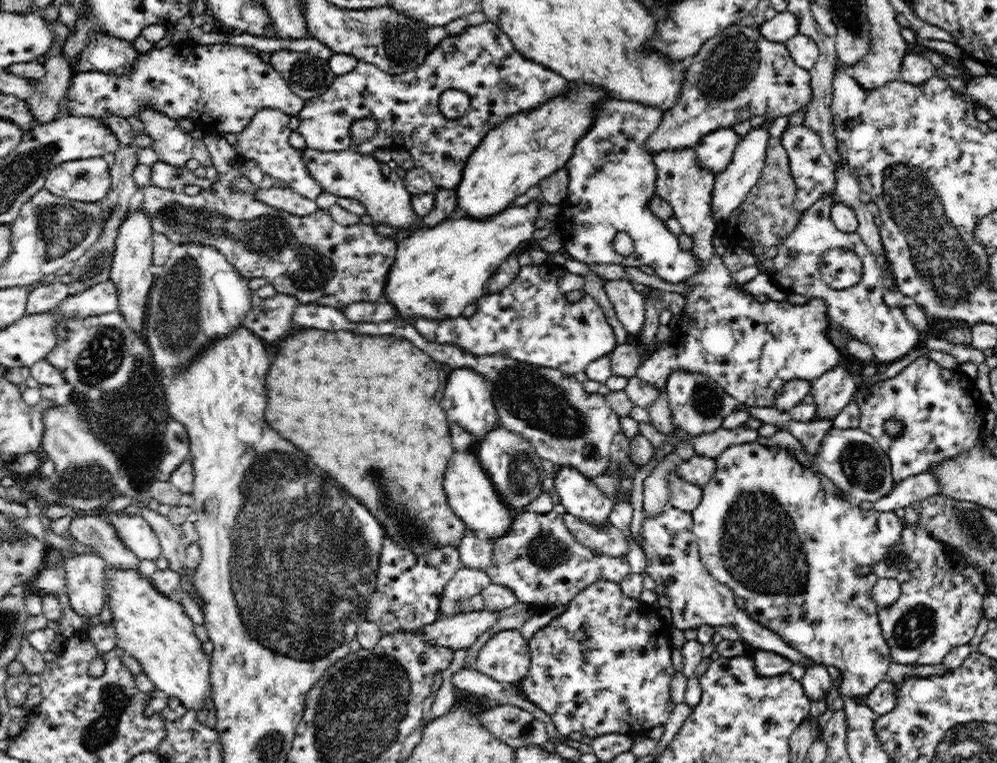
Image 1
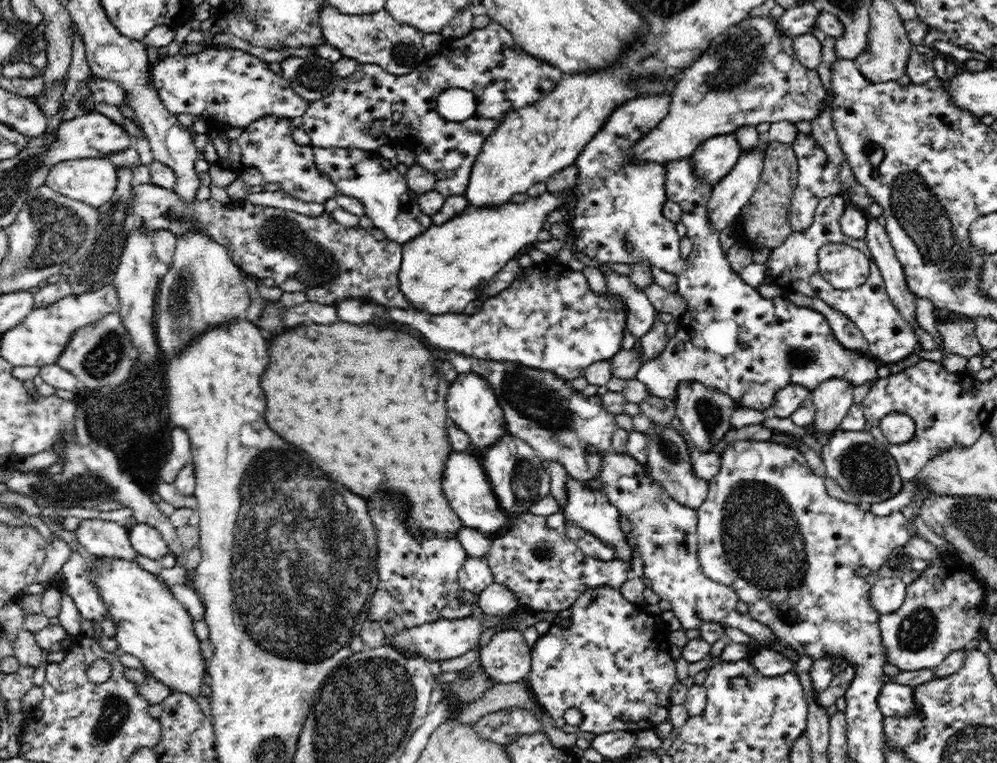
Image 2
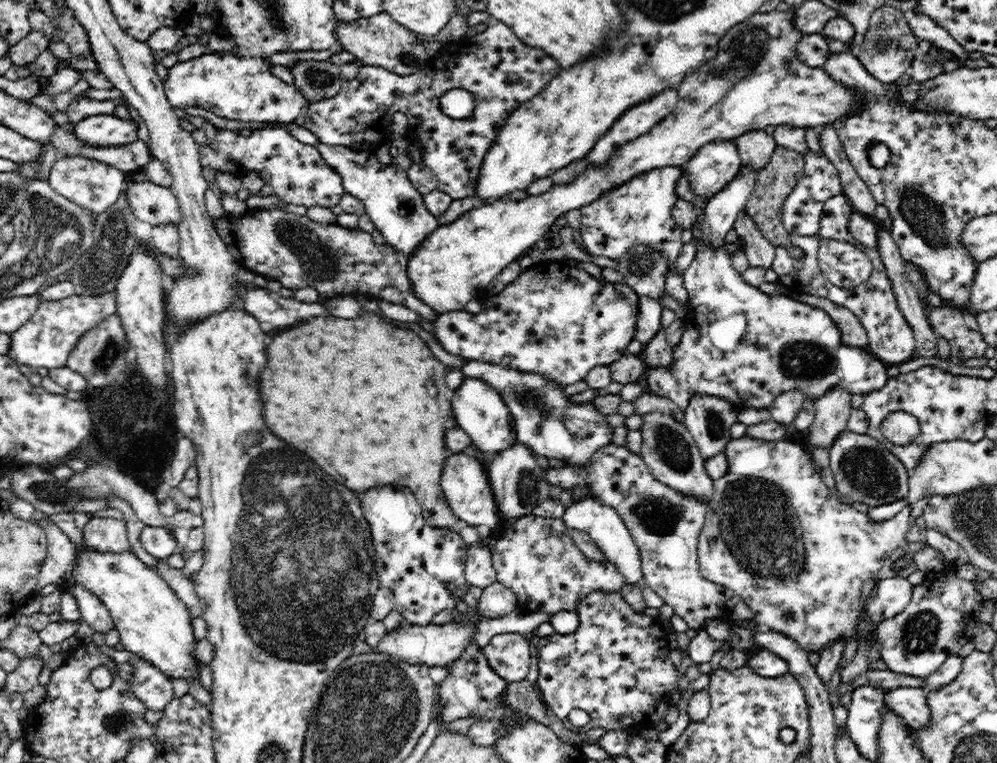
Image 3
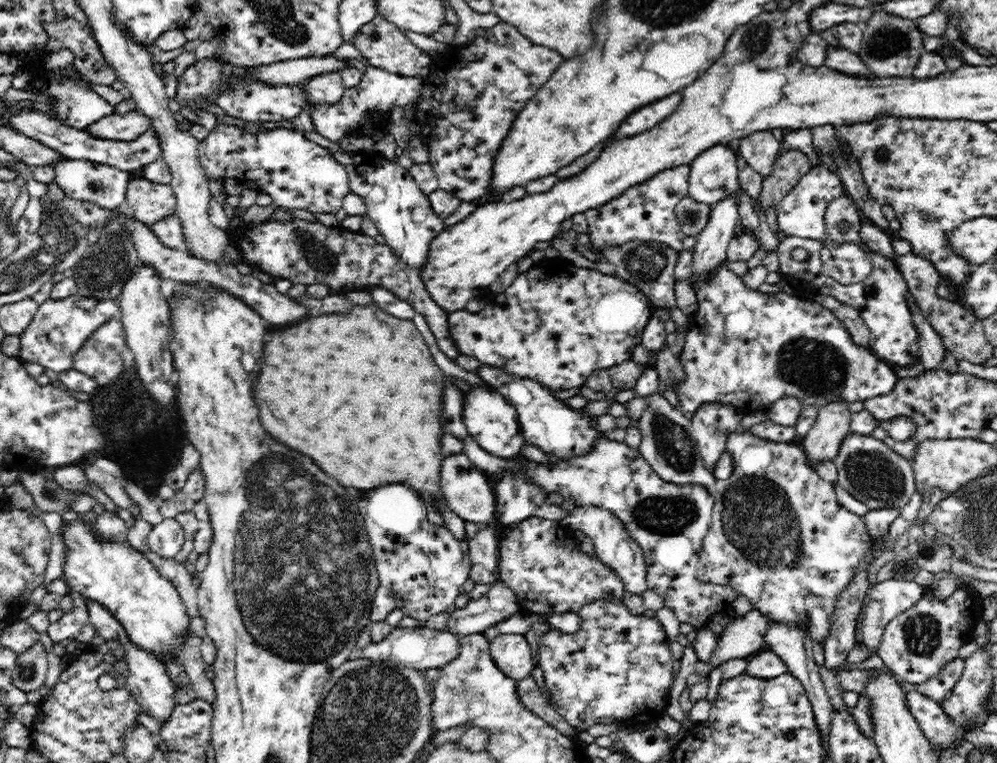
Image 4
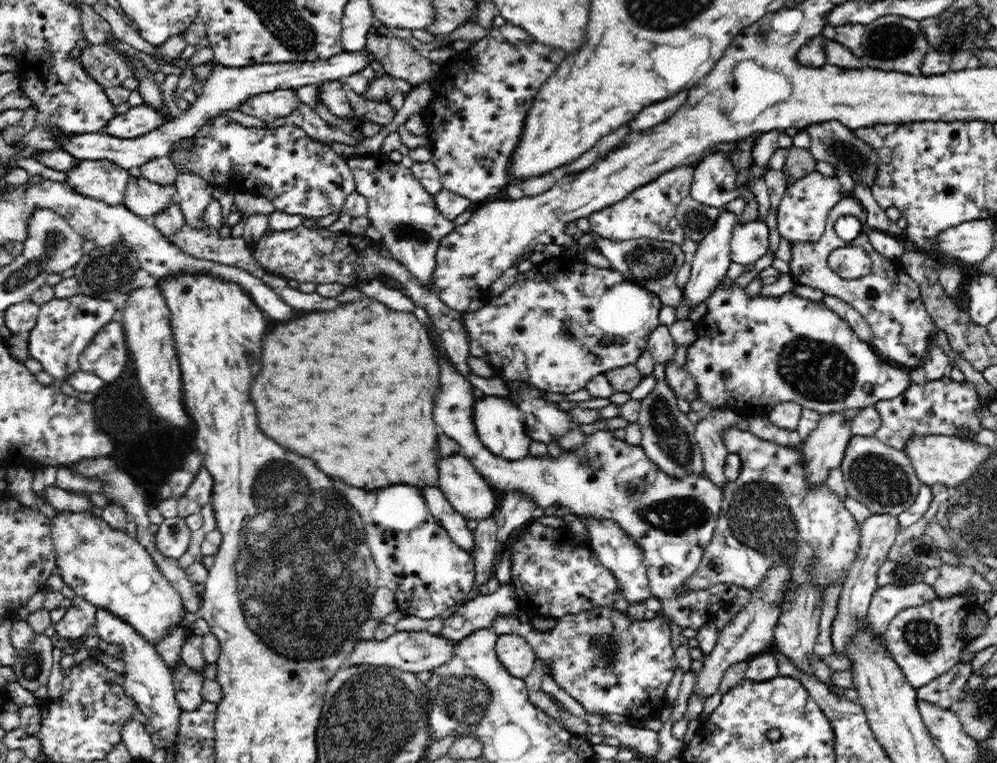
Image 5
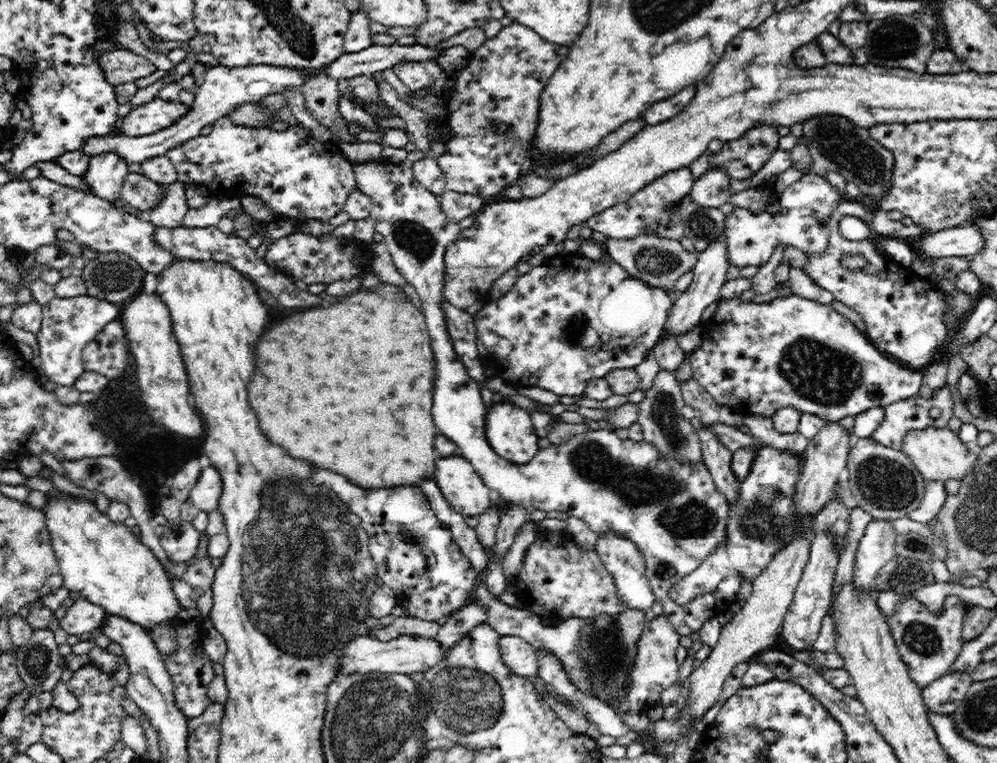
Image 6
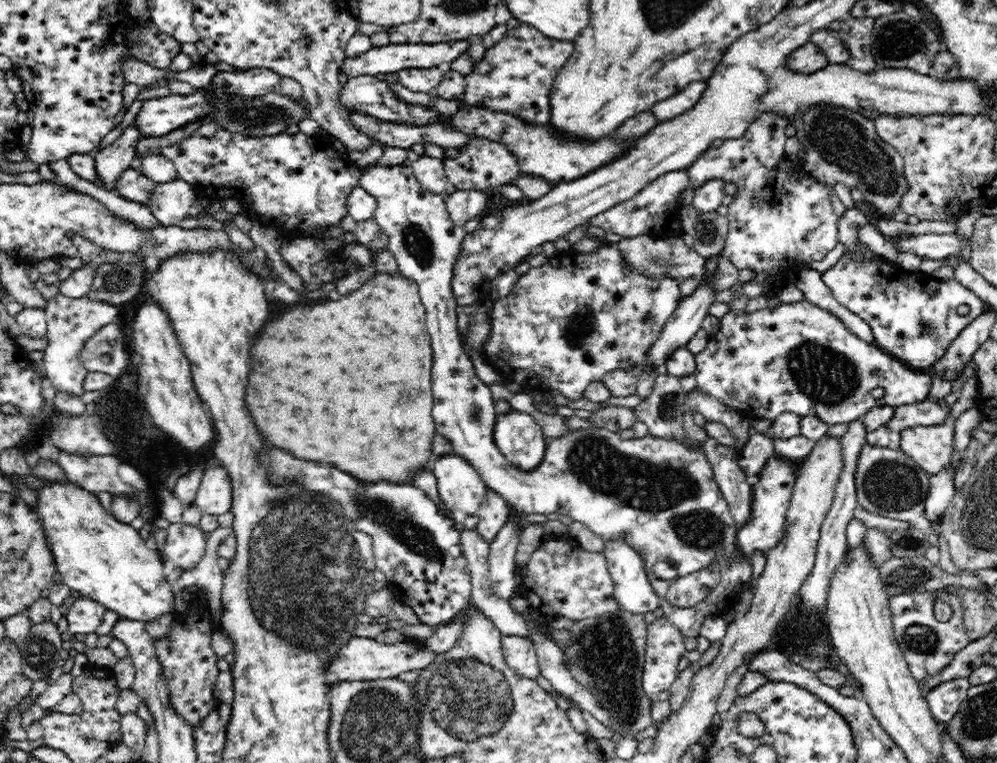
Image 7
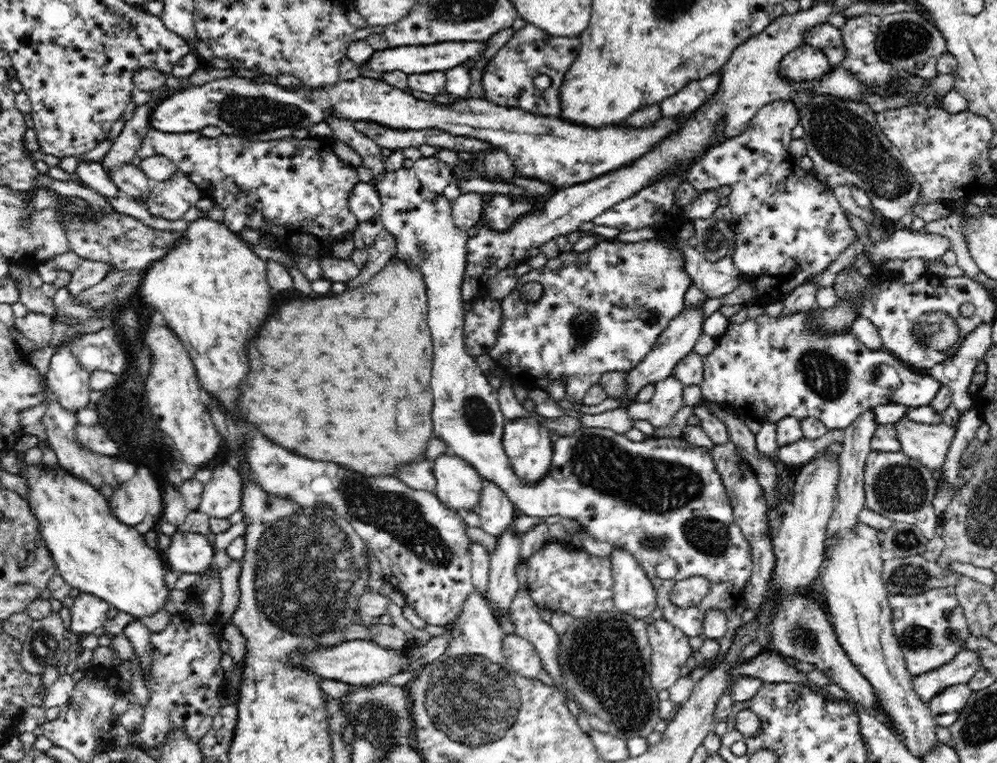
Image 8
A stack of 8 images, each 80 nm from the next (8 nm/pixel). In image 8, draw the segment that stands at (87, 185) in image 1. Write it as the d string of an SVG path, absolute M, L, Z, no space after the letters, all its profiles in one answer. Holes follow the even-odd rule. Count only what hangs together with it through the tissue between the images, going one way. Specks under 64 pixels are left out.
M169 88L164 96L154 97L149 103L137 106L132 118L126 122L120 135L114 140L112 147L99 162L109 173L109 168L117 166L118 163L130 163L137 155L137 150L144 141L146 134L152 129L152 113L156 106L166 101L172 94L182 92L183 89L170 91Z

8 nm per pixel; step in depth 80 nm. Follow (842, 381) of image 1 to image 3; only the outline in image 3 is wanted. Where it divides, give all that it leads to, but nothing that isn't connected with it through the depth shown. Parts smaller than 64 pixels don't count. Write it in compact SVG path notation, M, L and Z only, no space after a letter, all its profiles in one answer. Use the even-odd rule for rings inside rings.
M836 387L813 401L815 419L806 435L809 438L808 450L816 447L831 448L831 444L840 433L847 430L847 422L851 413L850 404L852 393Z

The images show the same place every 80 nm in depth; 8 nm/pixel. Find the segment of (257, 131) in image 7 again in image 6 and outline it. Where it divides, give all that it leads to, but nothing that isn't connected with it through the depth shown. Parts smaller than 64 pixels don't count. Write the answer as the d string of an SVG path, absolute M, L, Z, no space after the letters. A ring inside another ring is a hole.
M157 96L142 106L133 107L126 116L120 119L120 135L128 137L159 133L168 126L176 125L193 106L177 102L165 102ZM261 102L244 103L240 107L234 108L232 112L227 112L230 122L234 126L248 126L249 129L270 129L269 123L280 121L280 111L269 111Z

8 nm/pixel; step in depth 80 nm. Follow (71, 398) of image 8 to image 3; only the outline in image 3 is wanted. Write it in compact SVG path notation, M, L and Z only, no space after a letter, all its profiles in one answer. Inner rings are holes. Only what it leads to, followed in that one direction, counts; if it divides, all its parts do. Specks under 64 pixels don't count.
M103 292L94 296L72 295L59 301L41 301L36 312L14 333L10 333L7 355L19 365L59 369L67 366L68 355L84 333L99 322L117 314L115 293Z

